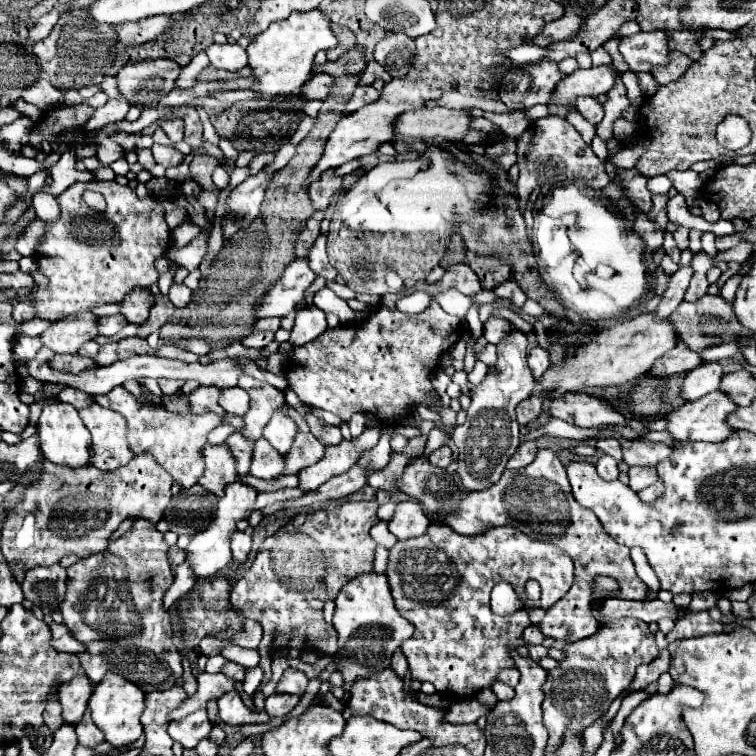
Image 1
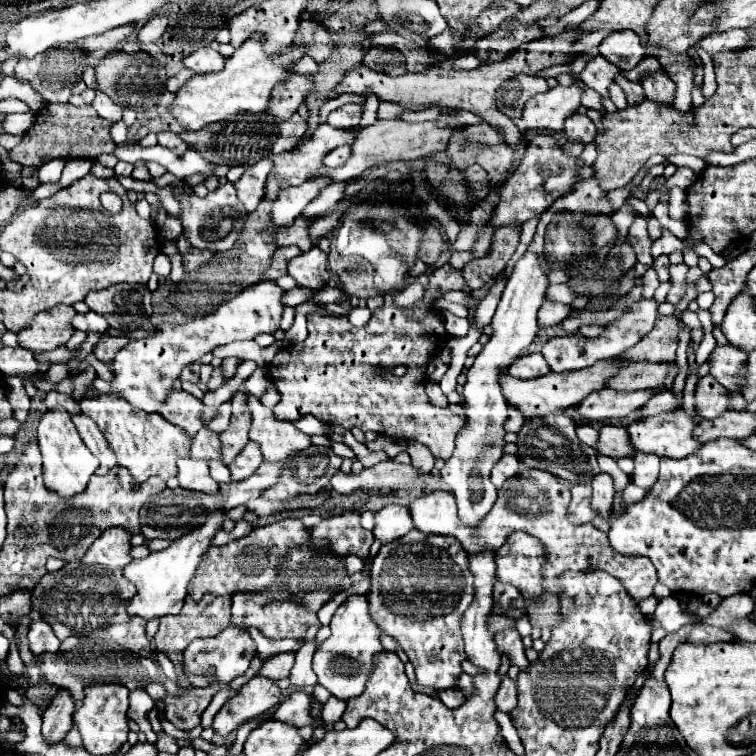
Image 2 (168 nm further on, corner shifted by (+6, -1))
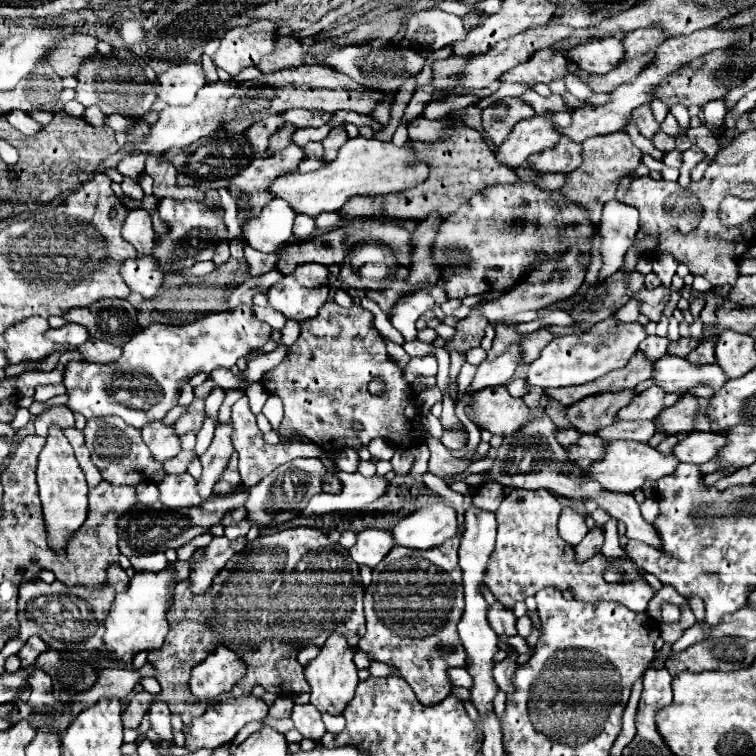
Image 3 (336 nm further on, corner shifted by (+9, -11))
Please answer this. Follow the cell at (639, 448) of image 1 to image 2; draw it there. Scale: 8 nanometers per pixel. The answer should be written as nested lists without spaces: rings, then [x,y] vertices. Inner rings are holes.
[[[612,424],[602,426],[596,450],[600,454],[614,458],[614,460],[630,458],[630,438],[626,438],[626,428],[624,426],[612,426]]]

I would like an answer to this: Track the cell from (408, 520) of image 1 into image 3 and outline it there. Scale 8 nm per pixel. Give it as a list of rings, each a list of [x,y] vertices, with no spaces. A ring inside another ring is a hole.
[[[363,530],[363,532],[357,534],[357,542],[349,550],[349,554],[351,554],[351,558],[359,566],[375,568],[387,556],[387,552],[393,546],[395,546],[395,540],[393,540],[391,532],[383,532],[383,530]]]

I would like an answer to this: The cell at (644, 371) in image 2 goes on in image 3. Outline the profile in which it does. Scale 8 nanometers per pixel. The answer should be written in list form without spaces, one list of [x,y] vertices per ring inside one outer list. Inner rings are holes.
[[[603,392],[597,396],[583,398],[567,408],[567,418],[571,426],[581,434],[595,434],[599,428],[615,422],[615,412],[627,406],[633,392]]]

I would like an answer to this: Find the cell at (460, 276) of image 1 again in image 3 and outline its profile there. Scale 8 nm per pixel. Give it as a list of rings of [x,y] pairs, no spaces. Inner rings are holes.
[[[327,302],[319,310],[317,318],[301,324],[301,334],[299,334],[297,342],[287,348],[283,362],[275,370],[271,370],[263,376],[265,390],[269,394],[277,394],[285,406],[285,418],[281,422],[281,432],[303,434],[311,442],[315,442],[317,446],[321,446],[323,450],[329,450],[329,452],[345,448],[345,446],[353,448],[353,450],[357,446],[369,446],[369,442],[377,436],[397,444],[399,448],[407,448],[409,442],[413,442],[419,436],[425,436],[427,446],[431,450],[431,460],[429,460],[429,472],[431,474],[435,474],[439,478],[453,478],[453,476],[465,472],[467,466],[471,464],[469,460],[455,460],[449,454],[449,450],[441,444],[441,440],[435,440],[435,438],[425,434],[423,424],[419,422],[417,398],[413,396],[411,386],[403,379],[402,369],[393,360],[389,360],[386,344],[381,340],[379,332],[373,328],[371,318],[373,318],[373,314],[361,306],[341,308],[335,302]],[[375,378],[385,382],[385,390],[381,392],[381,396],[369,396],[367,384]],[[355,418],[363,424],[361,444],[359,444],[357,434],[351,428],[351,422]]]

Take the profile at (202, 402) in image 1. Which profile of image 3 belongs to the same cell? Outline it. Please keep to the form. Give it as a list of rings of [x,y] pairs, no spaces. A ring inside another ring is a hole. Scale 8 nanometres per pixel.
[[[155,420],[143,428],[143,442],[151,448],[155,460],[169,460],[177,456],[181,450],[179,438],[173,434],[173,426],[165,426],[163,422]]]

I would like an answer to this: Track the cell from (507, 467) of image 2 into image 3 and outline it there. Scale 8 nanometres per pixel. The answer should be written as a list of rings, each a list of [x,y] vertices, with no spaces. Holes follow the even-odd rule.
[[[485,484],[479,494],[473,498],[473,506],[485,512],[495,512],[503,500],[503,488],[499,484]]]

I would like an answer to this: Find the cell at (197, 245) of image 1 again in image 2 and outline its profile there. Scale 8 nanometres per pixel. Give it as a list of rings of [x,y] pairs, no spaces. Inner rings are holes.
[[[158,254],[158,258],[154,260],[154,272],[158,274],[158,276],[168,276],[170,274],[170,268],[172,268],[172,262],[170,262],[170,258],[166,256],[166,254]]]

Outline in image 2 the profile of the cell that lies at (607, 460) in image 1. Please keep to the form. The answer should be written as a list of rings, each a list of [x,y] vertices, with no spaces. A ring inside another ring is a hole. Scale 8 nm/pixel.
[[[600,472],[592,478],[592,488],[594,488],[594,494],[592,494],[592,506],[594,510],[598,512],[598,516],[592,520],[592,524],[604,532],[608,532],[608,524],[606,524],[606,516],[608,512],[612,510],[612,502],[614,502],[614,480],[606,474],[606,472]]]

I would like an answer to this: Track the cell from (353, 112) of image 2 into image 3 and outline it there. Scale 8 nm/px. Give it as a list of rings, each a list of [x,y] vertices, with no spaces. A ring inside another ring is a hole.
[[[341,128],[331,130],[329,136],[321,142],[323,148],[325,148],[325,154],[323,154],[321,160],[323,160],[323,162],[331,162],[331,160],[337,156],[339,148],[341,148],[345,142],[347,142],[347,132],[345,132],[345,130],[341,130]]]

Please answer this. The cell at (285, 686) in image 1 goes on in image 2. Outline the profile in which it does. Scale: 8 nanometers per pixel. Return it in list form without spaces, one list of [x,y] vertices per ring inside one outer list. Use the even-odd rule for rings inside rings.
[[[256,676],[250,682],[246,682],[238,696],[230,698],[222,710],[214,716],[214,730],[222,736],[230,734],[236,726],[242,722],[248,722],[256,718],[262,712],[272,710],[282,700],[282,690],[276,686],[272,678]]]

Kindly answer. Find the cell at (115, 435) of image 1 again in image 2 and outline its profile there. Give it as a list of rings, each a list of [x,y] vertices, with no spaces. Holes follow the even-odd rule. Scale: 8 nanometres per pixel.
[[[74,414],[72,422],[74,422],[80,438],[88,446],[88,450],[100,460],[100,466],[96,468],[96,474],[104,476],[110,468],[116,466],[114,450],[110,450],[110,444],[106,444],[106,438],[102,438],[102,430],[98,430],[96,422],[90,416],[86,416],[86,414]]]

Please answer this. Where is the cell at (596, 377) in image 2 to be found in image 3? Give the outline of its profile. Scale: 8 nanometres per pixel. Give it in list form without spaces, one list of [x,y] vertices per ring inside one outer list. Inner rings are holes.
[[[491,386],[479,390],[473,396],[471,406],[473,406],[471,422],[481,430],[485,428],[491,434],[501,436],[515,434],[531,414],[527,404],[521,398],[513,398],[505,386]]]

